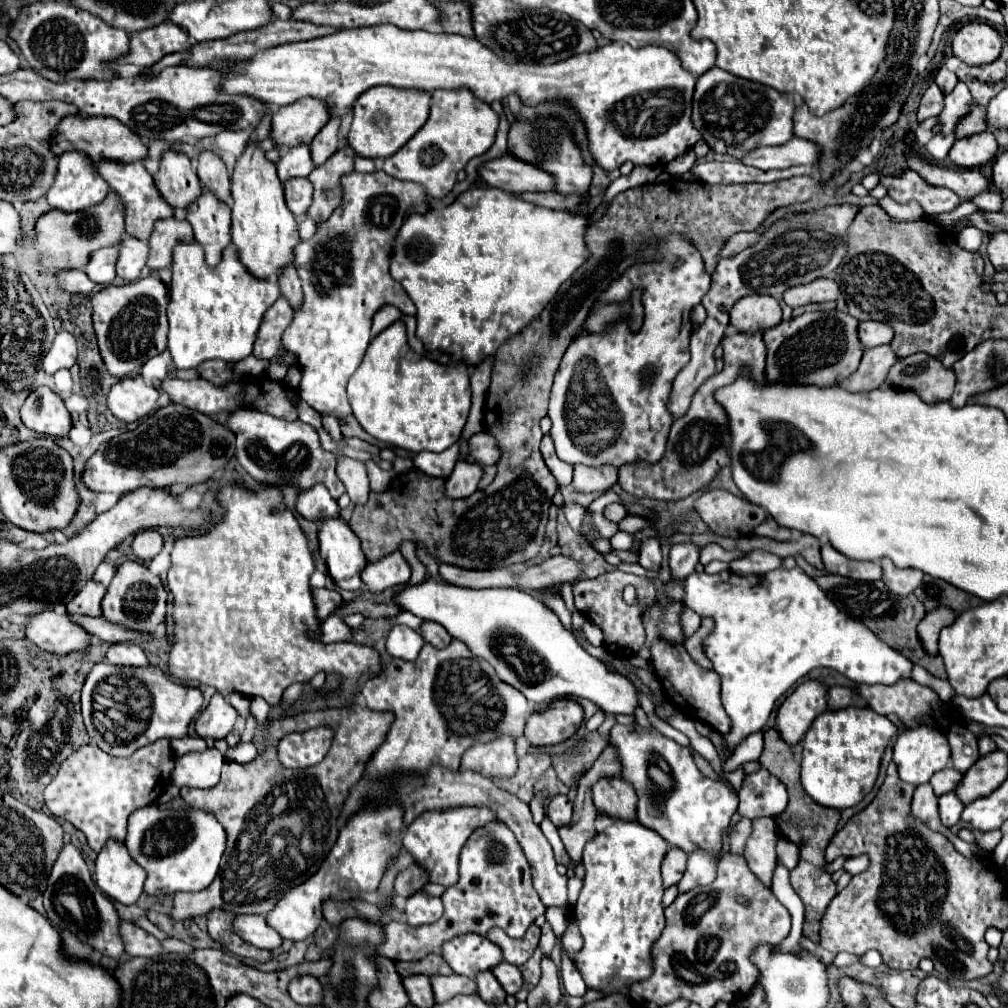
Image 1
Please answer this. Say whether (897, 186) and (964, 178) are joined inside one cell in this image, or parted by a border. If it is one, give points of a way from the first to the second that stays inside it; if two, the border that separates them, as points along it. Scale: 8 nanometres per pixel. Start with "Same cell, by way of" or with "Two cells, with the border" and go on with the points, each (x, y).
Two cells, with the border (909, 170), (917, 171), (928, 183), (934, 184), (938, 187), (947, 187), (948, 189), (951, 189), (962, 200)

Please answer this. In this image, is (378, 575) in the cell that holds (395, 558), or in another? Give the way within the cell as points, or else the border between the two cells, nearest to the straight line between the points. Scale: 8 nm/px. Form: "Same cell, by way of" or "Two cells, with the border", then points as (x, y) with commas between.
Same cell, by way of (375, 573)

